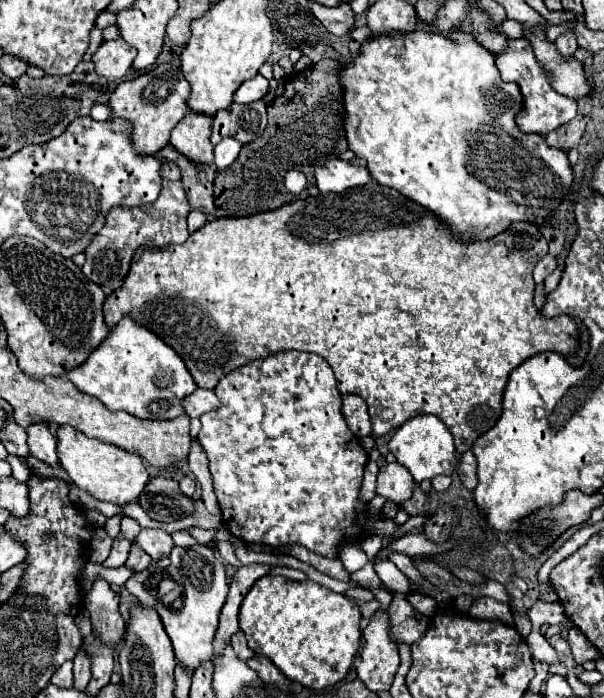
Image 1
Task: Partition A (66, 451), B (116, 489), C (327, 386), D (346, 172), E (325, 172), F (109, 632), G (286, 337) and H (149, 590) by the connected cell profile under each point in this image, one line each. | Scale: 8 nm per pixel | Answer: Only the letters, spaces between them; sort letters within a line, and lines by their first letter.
A B
C
D E
F
G
H

